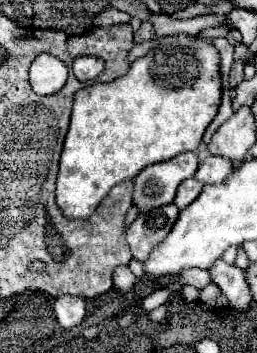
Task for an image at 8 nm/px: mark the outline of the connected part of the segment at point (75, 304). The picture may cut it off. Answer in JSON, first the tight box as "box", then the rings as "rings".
{"box":[53,296,85,330],"rings":[[[61,296],[55,300],[53,308],[55,308],[57,322],[65,330],[81,324],[81,320],[85,318],[85,300],[79,296]]]}

